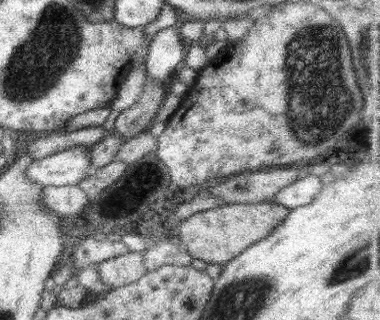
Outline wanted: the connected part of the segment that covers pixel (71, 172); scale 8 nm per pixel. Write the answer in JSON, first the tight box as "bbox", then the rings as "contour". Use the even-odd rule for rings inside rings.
{"bbox":[24,145,92,187],"contour":[[[76,145],[32,161],[24,176],[42,187],[77,185],[92,172],[91,166],[89,147]]]}

